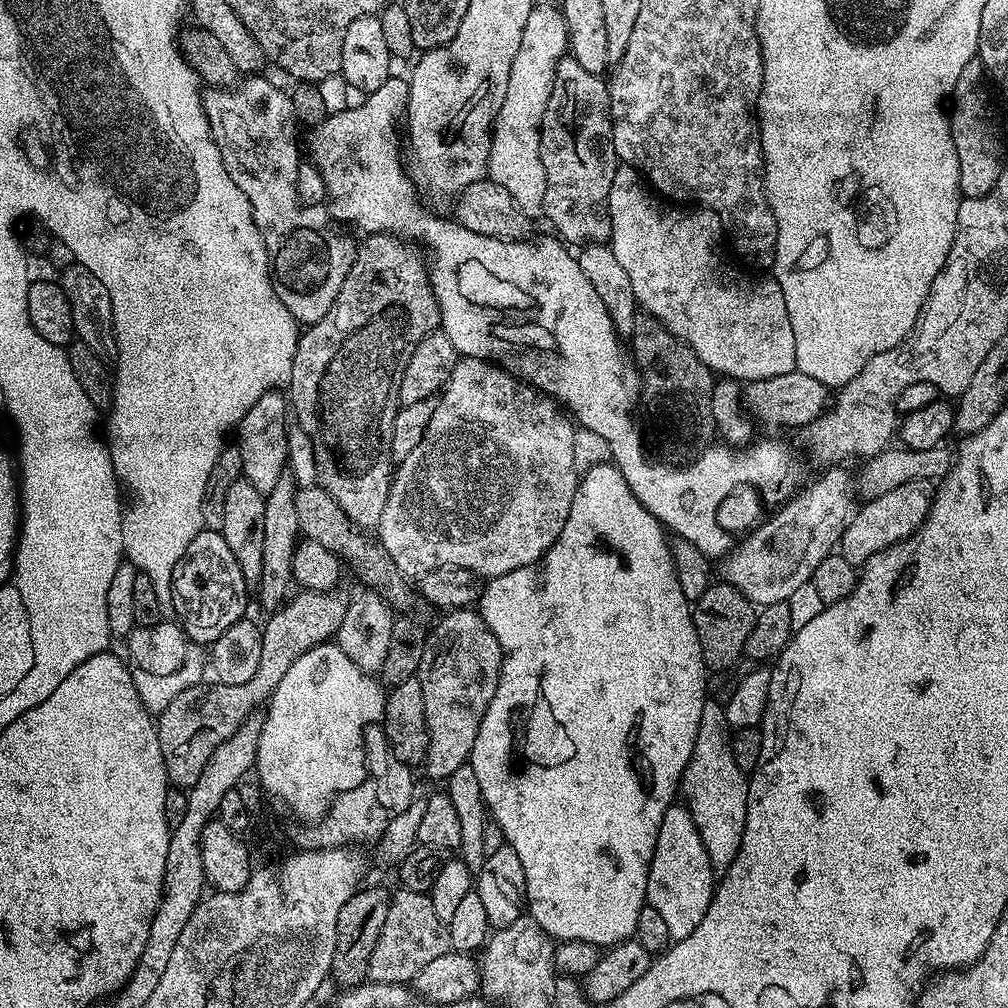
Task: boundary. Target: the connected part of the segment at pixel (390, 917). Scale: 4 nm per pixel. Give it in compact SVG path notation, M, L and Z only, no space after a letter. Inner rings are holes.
M403 886L391 893L386 922L382 922L374 954L370 954L368 980L373 984L403 984L415 981L418 970L423 970L434 958L450 951L448 925L438 918L434 902L427 892L415 892Z

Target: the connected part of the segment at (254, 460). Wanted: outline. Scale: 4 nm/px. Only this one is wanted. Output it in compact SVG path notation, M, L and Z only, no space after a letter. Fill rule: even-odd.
M273 390L271 392L264 392L262 398L258 398L258 402L254 402L254 406L250 406L250 410L246 410L246 414L238 425L238 433L240 432L238 447L242 454L243 479L251 482L258 491L265 494L270 490L274 490L278 478L286 471L288 462L288 428L286 425L289 423L287 420L290 420L289 401L286 399L283 391Z

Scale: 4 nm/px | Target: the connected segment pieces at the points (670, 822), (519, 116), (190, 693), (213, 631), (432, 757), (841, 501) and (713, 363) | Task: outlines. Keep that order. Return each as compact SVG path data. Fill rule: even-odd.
M673 803L662 818L662 826L658 826L658 842L654 846L654 854L648 864L648 881L646 882L647 907L658 910L658 915L666 921L666 926L670 929L673 941L690 938L690 934L694 934L694 929L698 927L698 922L702 922L702 917L712 901L714 891L712 875L714 875L712 862L708 857L706 846L703 845L702 835L698 832L694 818L683 803Z
M555 10L549 16L534 14L530 17L526 22L526 30L522 30L522 42L518 46L518 54L514 54L514 66L510 66L510 82L506 82L506 98L502 98L502 106L498 110L492 130L492 145L488 151L486 165L487 179L498 182L498 186L506 186L506 190L510 190L510 198L514 198L516 205L529 218L539 217L544 211L546 170L540 161L540 123L542 114L546 114L546 106L550 102L556 67L568 51L567 22L559 11Z
M297 591L281 608L276 609L265 619L268 621L263 621L261 661L257 673L248 682L244 685L220 684L215 686L216 688L211 688L208 682L198 683L193 688L182 690L182 694L178 694L178 698L174 698L174 702L170 702L170 706L166 706L166 710L159 713L156 733L158 742L162 746L162 758L169 785L181 790L192 788L194 782L198 782L198 778L201 777L202 770L206 770L206 762L210 762L214 750L218 750L218 746L222 746L222 742L226 742L226 738L230 738L230 734L234 734L234 730L238 730L238 726L242 726L242 722L246 722L246 718L259 709L256 708L259 704L260 707L267 705L272 699L272 691L276 689L278 682L282 682L286 670L290 670L290 666L294 666L294 662L302 658L306 650L310 650L315 644L331 641L335 637L338 626L342 626L342 618L346 614L345 597L336 595L335 591Z
M202 530L186 546L186 554L174 566L174 578L172 579L172 612L175 619L179 621L184 630L184 635L196 646L210 646L218 638L222 638L222 633L230 630L234 622L245 619L244 607L250 600L250 585L244 580L242 570L238 566L238 558L234 558L234 553L230 546L226 546L226 538L221 532L209 532Z
M467 608L445 611L427 633L418 673L422 698L426 701L426 726L428 727L428 753L422 768L434 779L440 782L447 781L448 776L454 774L454 770L458 770L458 766L469 763L474 738L478 738L478 726L482 726L482 714L486 714L486 706L490 706L490 698L494 698L503 661L502 646L498 646L498 638L494 638L490 626L486 626L479 611Z
M828 466L817 480L812 480L786 503L775 509L772 517L756 525L744 540L723 557L723 583L734 586L753 606L786 602L794 590L811 581L814 570L840 543L844 525L853 511L854 476L844 466Z
M629 164L617 167L614 182L610 182L608 199L608 213L612 223L610 247L634 285L637 305L658 318L678 339L686 342L694 354L698 354L706 367L721 377L751 382L778 378L778 374L797 371L794 326L790 326L790 314L786 314L786 298L782 294L782 286L778 286L775 278L769 279L767 284L752 276L732 276L731 266L724 264L724 248L720 243L725 243L726 226L719 216L707 210L679 212L676 209L679 207L667 203L656 208L654 201L644 200L648 196L647 191L649 189ZM640 228L648 232L648 236L640 236Z

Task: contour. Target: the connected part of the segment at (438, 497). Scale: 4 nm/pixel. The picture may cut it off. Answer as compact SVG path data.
M460 356L450 378L444 383L436 403L434 418L430 418L430 426L426 426L422 442L418 442L418 446L414 446L414 451L406 454L406 458L399 461L395 469L390 494L386 498L386 510L382 510L382 518L378 525L378 543L384 547L386 554L390 554L390 558L394 558L394 566L398 566L398 570L402 570L409 578L419 578L430 570L439 568L465 568L481 578L491 578L510 574L510 570L518 570L522 566L536 564L543 560L552 543L562 534L562 526L566 526L566 518L570 514L570 502L574 502L578 483L578 463L574 452L576 432L569 413L551 396L539 392L525 380L511 376L506 369L490 360Z

